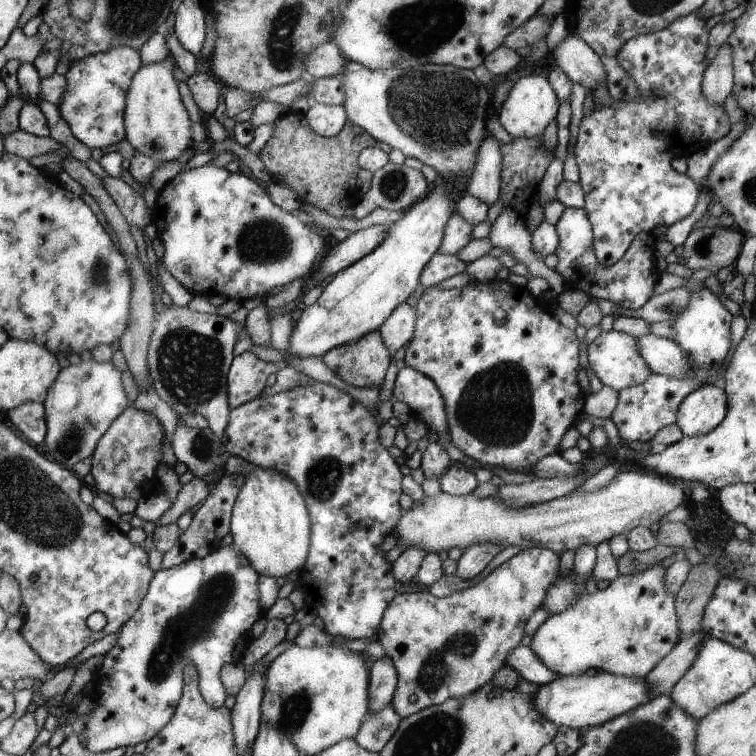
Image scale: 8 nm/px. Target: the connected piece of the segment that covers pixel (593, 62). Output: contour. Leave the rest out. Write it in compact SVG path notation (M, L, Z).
M573 32L568 34L559 48L556 48L556 52L549 53L573 83L578 82L591 91L598 88L598 84L607 86L606 69L599 53Z

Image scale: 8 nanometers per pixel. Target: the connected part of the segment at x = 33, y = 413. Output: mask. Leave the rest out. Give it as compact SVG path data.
M24 403L22 407L8 413L18 430L22 431L35 446L44 448L47 438L47 413L44 403Z

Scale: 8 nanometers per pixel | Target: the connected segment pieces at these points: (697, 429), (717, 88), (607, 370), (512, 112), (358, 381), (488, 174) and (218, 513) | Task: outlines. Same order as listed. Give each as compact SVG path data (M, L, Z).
M702 385L680 403L676 424L684 437L714 431L727 416L727 393L722 385Z
M726 42L712 58L703 76L704 98L712 104L724 105L734 86L734 67L732 66L732 47Z
M612 329L607 333L600 333L587 348L588 362L605 389L621 391L642 384L654 373L645 361L644 356L641 355L637 338L630 336L628 333Z
M528 74L518 79L508 91L507 97L501 106L498 120L513 138L528 138L542 135L544 129L554 120L558 112L558 93L551 81L540 74Z
M376 330L356 343L333 348L322 360L348 384L380 389L393 356Z
M493 136L485 138L478 153L467 192L473 197L487 202L490 206L500 196L500 173L503 167L503 154L500 141Z
M225 473L218 478L218 482L211 488L210 494L192 512L193 520L188 530L182 532L178 542L168 552L165 552L166 555L161 565L162 569L169 569L174 565L182 564L190 558L205 557L221 546L222 538L231 532L231 512L244 481L245 476L241 474L228 475Z

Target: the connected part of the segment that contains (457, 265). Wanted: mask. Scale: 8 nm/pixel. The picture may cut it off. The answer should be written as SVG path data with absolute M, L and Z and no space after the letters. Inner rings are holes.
M436 251L430 262L424 267L419 282L422 288L436 287L440 281L466 270L467 263L456 255L447 255Z

